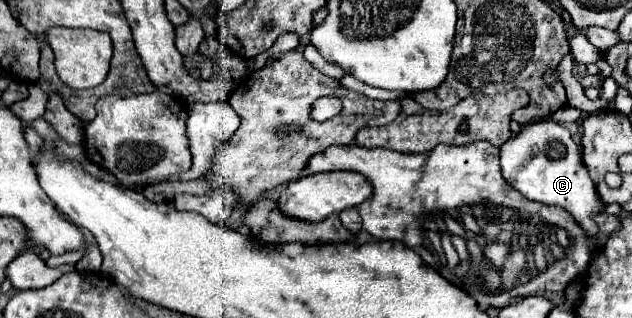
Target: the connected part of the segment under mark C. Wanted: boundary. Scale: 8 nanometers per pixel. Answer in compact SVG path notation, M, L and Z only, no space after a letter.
M553 120L531 122L531 126L523 126L517 136L509 138L501 146L501 168L503 178L527 200L561 206L583 226L583 230L587 230L589 236L597 232L591 216L603 212L605 204L601 202L595 184L589 178L587 166L581 158L581 148L571 138L567 128Z

